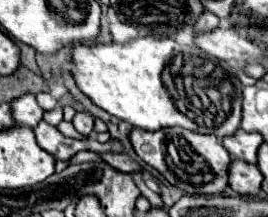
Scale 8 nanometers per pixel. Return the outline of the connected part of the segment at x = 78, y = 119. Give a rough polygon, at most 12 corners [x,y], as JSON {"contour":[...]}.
{"contour":[[76,112],[72,124],[80,134],[88,136],[94,118],[86,112]]}

